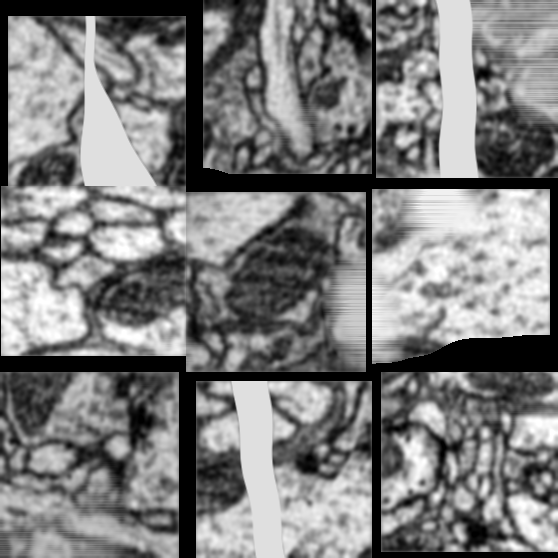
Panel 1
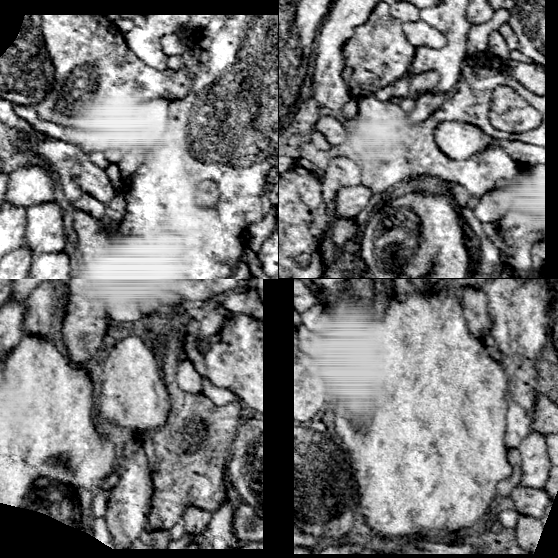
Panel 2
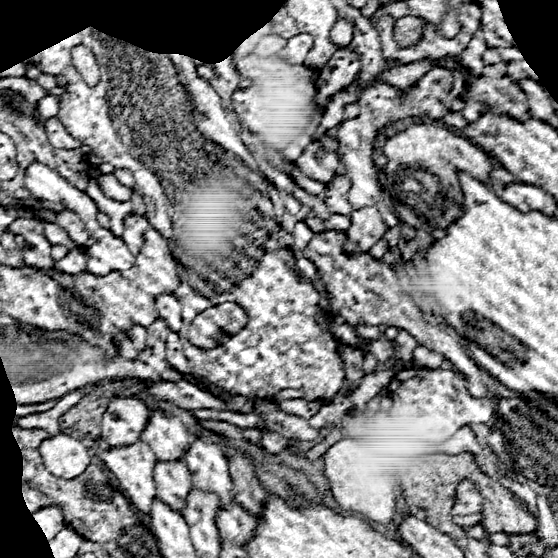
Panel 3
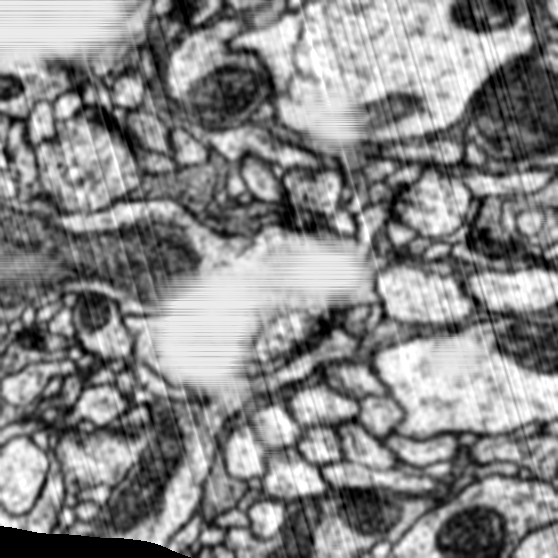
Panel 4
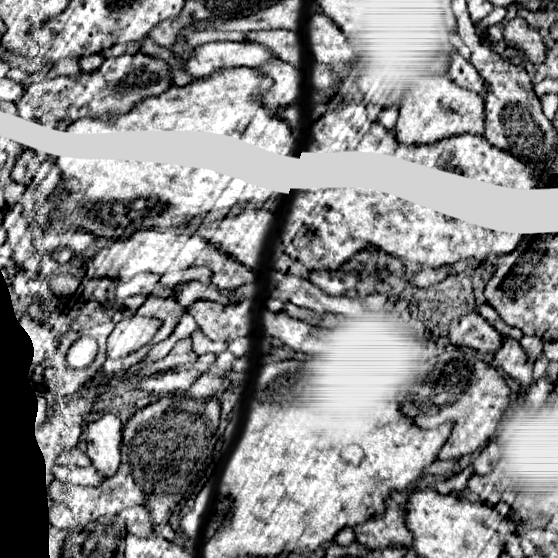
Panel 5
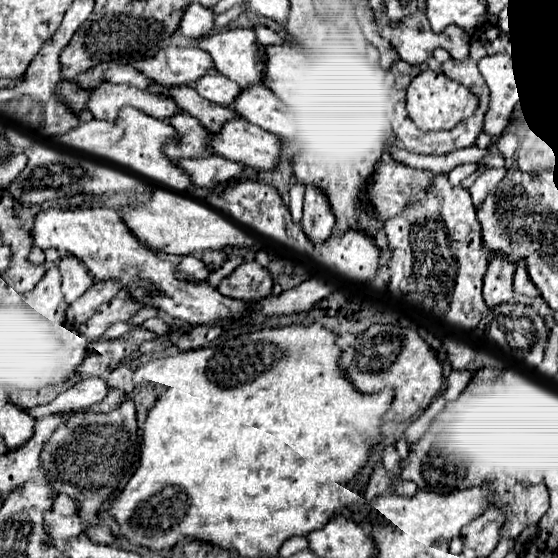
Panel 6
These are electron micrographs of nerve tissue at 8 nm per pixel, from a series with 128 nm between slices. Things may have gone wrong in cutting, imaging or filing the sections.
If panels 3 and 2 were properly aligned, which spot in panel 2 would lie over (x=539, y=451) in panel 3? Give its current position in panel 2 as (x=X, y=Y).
(x=308, y=478)

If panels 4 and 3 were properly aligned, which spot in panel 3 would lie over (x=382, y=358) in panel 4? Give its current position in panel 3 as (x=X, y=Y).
(x=272, y=460)

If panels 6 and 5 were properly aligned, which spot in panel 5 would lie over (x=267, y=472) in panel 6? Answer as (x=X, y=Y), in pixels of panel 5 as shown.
(x=320, y=465)

